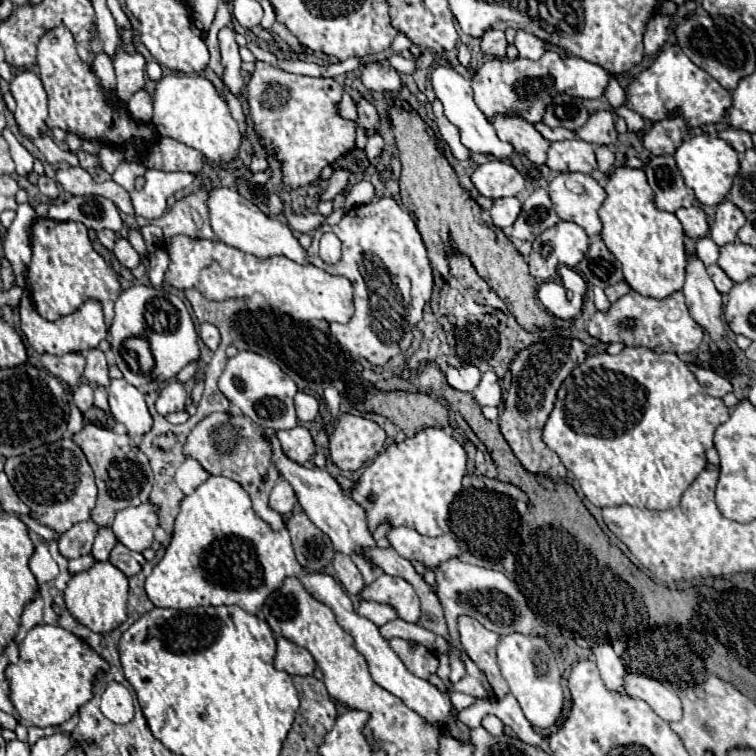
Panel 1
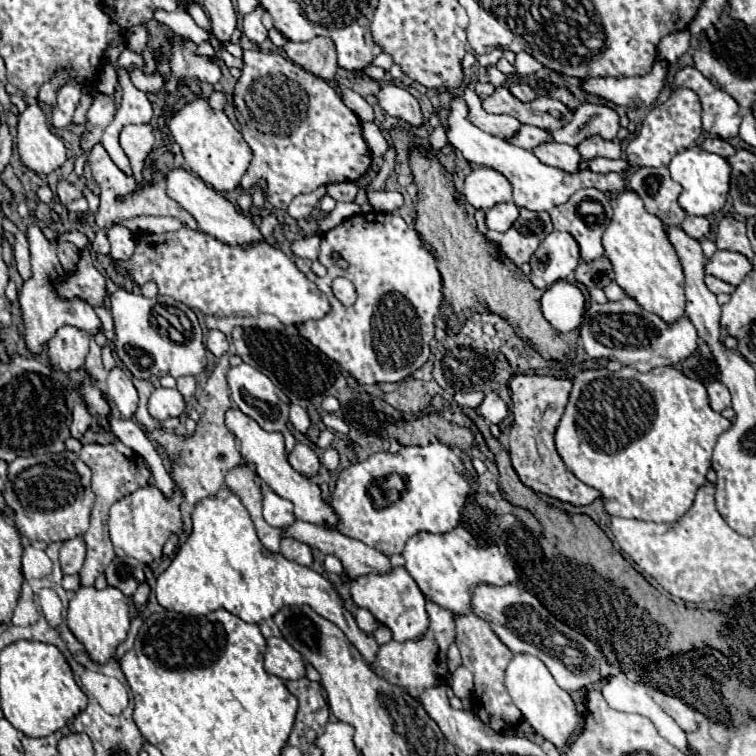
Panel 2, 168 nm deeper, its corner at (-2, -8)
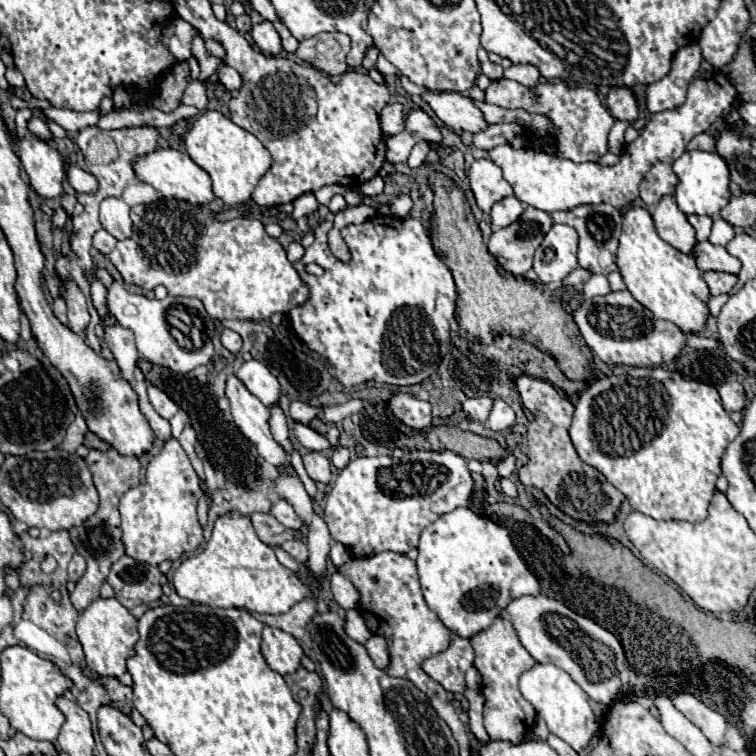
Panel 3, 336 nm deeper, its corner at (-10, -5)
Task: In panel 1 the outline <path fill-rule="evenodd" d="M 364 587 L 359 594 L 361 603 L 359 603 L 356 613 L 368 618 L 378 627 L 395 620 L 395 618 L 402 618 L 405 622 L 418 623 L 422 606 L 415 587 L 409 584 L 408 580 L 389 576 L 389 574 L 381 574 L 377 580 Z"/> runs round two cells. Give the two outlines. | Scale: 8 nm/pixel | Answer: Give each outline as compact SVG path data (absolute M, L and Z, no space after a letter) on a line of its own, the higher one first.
M381 574L373 583L364 586L359 594L360 600L388 604L398 618L405 622L418 623L422 606L419 595L408 580L389 574Z
M362 600L361 603L359 603L356 613L368 618L378 627L398 618L397 613L395 613L394 609L390 608L388 604L380 604L367 600Z

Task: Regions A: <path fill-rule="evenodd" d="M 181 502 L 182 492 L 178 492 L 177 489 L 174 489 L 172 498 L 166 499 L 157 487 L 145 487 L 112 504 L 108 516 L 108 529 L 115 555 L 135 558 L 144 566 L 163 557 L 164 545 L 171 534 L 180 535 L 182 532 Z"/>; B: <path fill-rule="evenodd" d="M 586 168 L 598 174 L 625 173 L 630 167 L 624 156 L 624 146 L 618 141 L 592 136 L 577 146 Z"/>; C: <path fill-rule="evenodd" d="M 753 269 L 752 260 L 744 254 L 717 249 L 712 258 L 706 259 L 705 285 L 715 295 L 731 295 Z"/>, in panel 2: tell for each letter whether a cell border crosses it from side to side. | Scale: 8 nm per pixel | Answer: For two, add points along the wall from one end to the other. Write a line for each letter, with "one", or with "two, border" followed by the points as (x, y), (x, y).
A: one
B: two, border (623, 156), (616, 159), (597, 156), (585, 162)
C: two, border (706, 274), (715, 275), (735, 287)

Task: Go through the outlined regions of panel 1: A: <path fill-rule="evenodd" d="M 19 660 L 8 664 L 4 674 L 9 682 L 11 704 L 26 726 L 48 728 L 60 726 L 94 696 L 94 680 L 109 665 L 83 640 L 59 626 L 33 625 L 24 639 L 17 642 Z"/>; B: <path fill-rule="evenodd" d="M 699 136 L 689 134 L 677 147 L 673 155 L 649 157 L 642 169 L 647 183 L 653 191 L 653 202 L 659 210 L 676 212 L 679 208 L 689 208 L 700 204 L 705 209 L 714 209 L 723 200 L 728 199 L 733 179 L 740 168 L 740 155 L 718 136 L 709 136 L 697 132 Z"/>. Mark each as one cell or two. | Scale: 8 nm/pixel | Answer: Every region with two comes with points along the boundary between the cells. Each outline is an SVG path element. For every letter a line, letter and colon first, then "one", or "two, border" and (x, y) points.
A: one
B: two, border (672, 155), (682, 180), (692, 191), (697, 203)

